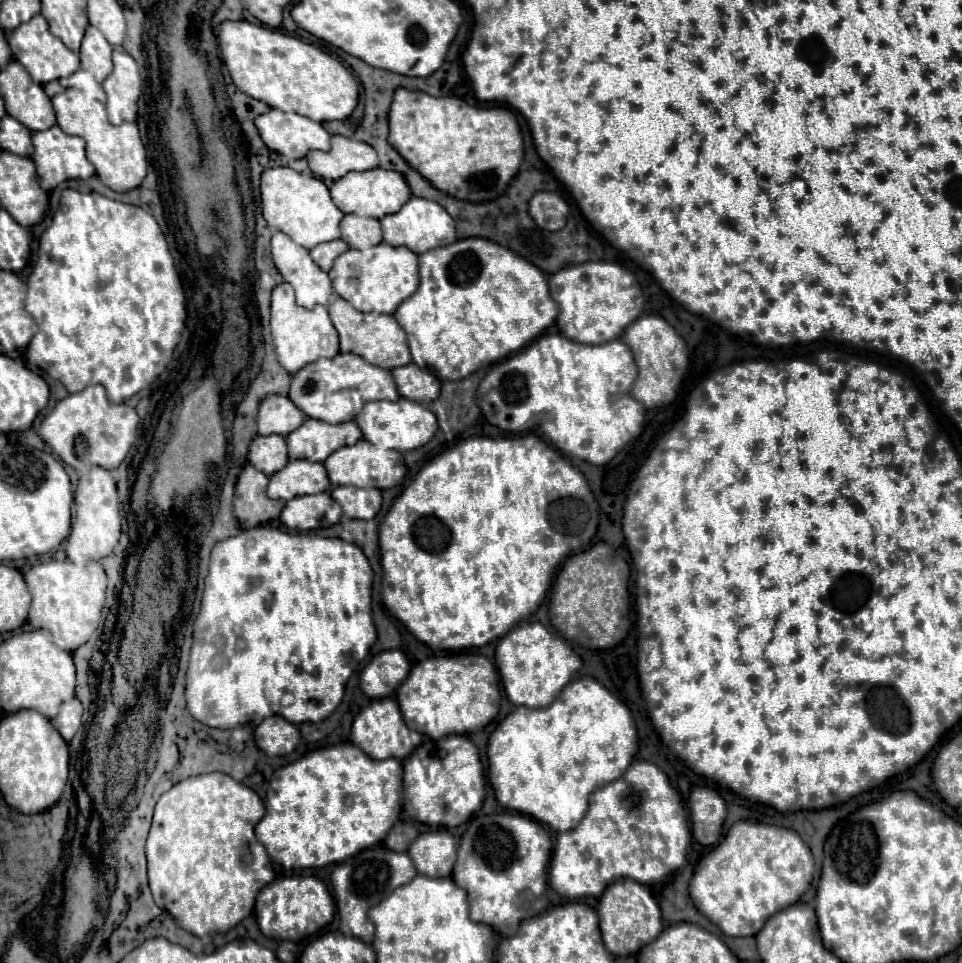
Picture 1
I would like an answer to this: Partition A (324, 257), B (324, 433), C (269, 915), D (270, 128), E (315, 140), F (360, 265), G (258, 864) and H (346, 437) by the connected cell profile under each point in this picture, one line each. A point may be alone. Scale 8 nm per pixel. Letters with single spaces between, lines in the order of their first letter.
A
B H
C
D E
F
G

